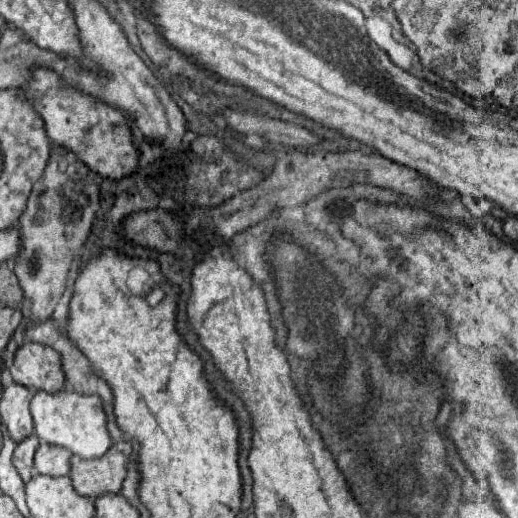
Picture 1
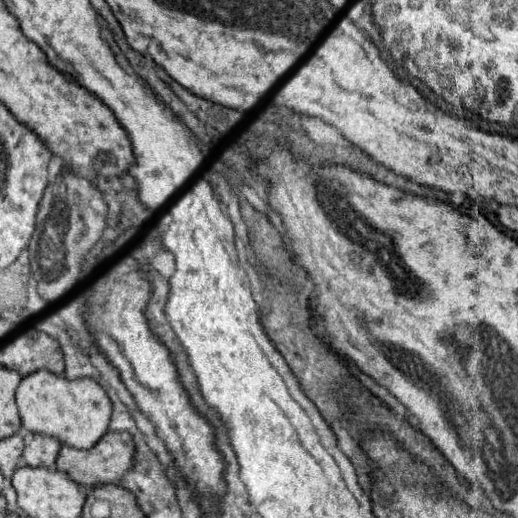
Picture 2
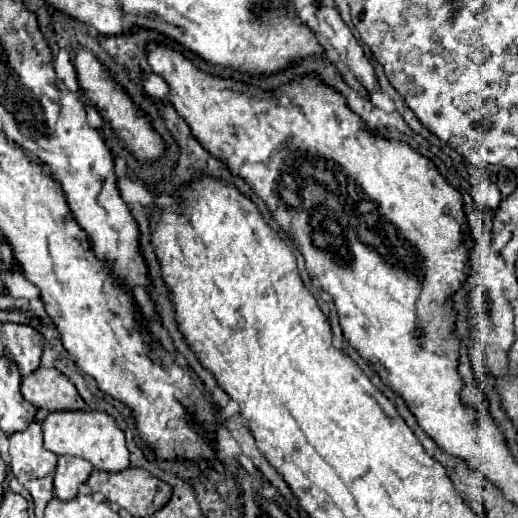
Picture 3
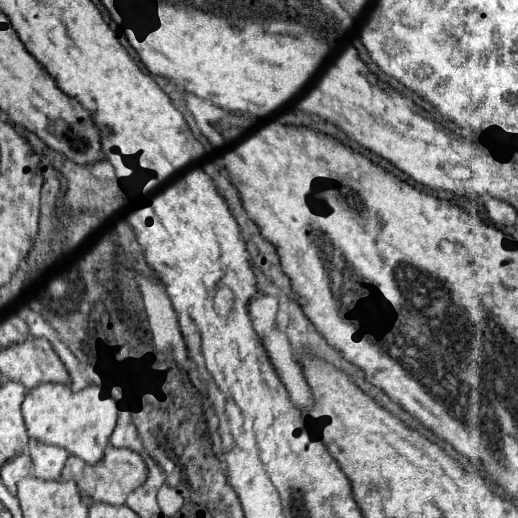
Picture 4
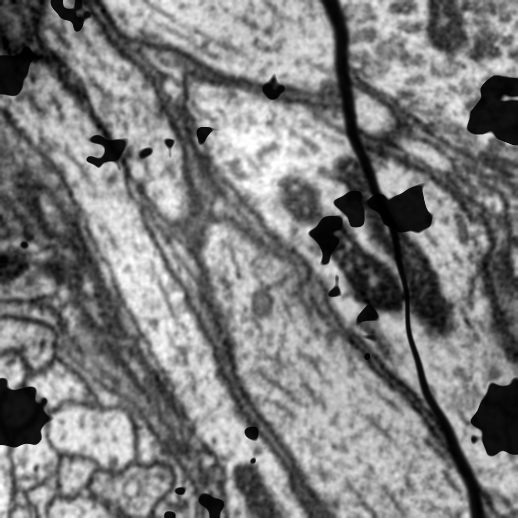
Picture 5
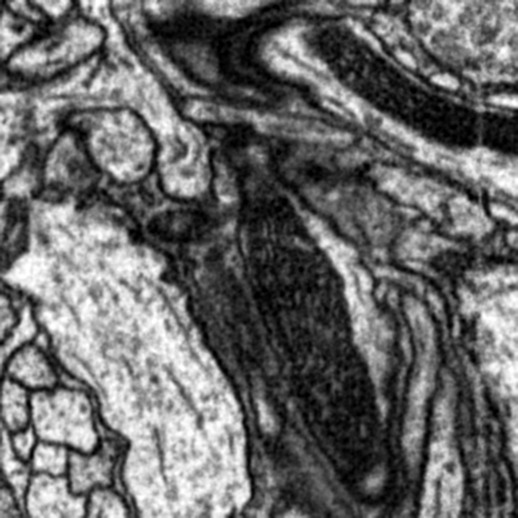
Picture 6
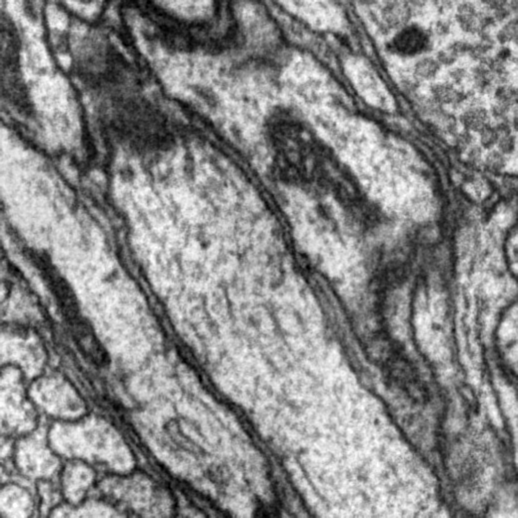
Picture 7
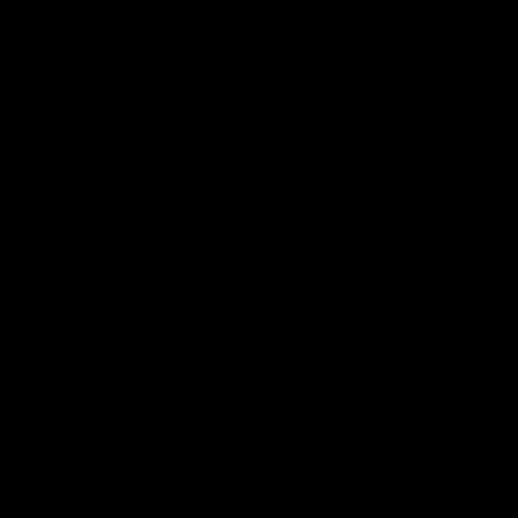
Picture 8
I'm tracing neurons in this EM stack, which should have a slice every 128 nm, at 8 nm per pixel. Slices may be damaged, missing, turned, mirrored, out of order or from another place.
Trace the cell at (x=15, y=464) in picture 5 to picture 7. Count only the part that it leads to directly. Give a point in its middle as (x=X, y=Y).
(x=33, y=457)

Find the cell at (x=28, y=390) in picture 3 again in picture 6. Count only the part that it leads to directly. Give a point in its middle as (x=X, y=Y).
(x=29, y=366)

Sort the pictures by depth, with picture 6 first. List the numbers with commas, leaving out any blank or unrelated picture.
6, 1, 2, 4, 5, 3, 7

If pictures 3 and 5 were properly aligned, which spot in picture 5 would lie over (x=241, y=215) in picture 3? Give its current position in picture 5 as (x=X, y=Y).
(x=237, y=205)

